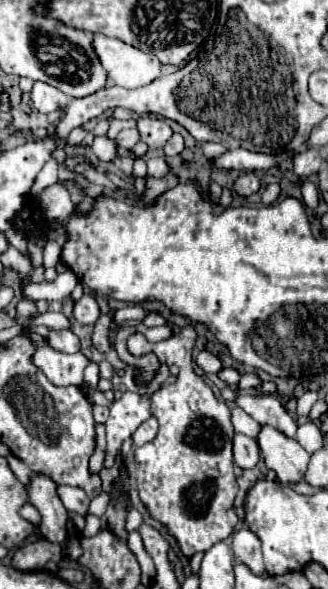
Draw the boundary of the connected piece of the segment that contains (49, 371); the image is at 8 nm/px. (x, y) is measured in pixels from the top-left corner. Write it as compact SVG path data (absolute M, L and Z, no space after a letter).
M38 347L32 355L32 363L48 377L52 385L66 387L82 385L82 371L90 361L80 351L66 355L60 351L52 351L50 347Z

